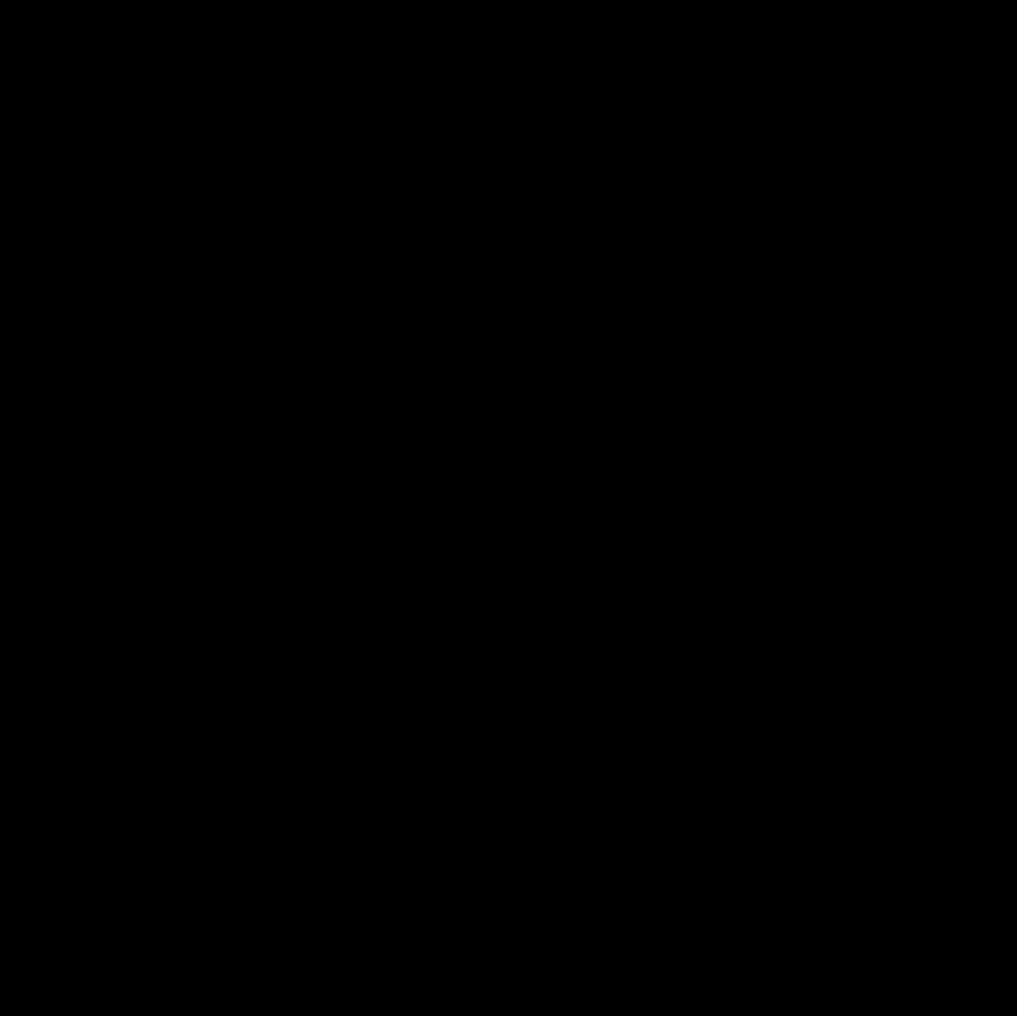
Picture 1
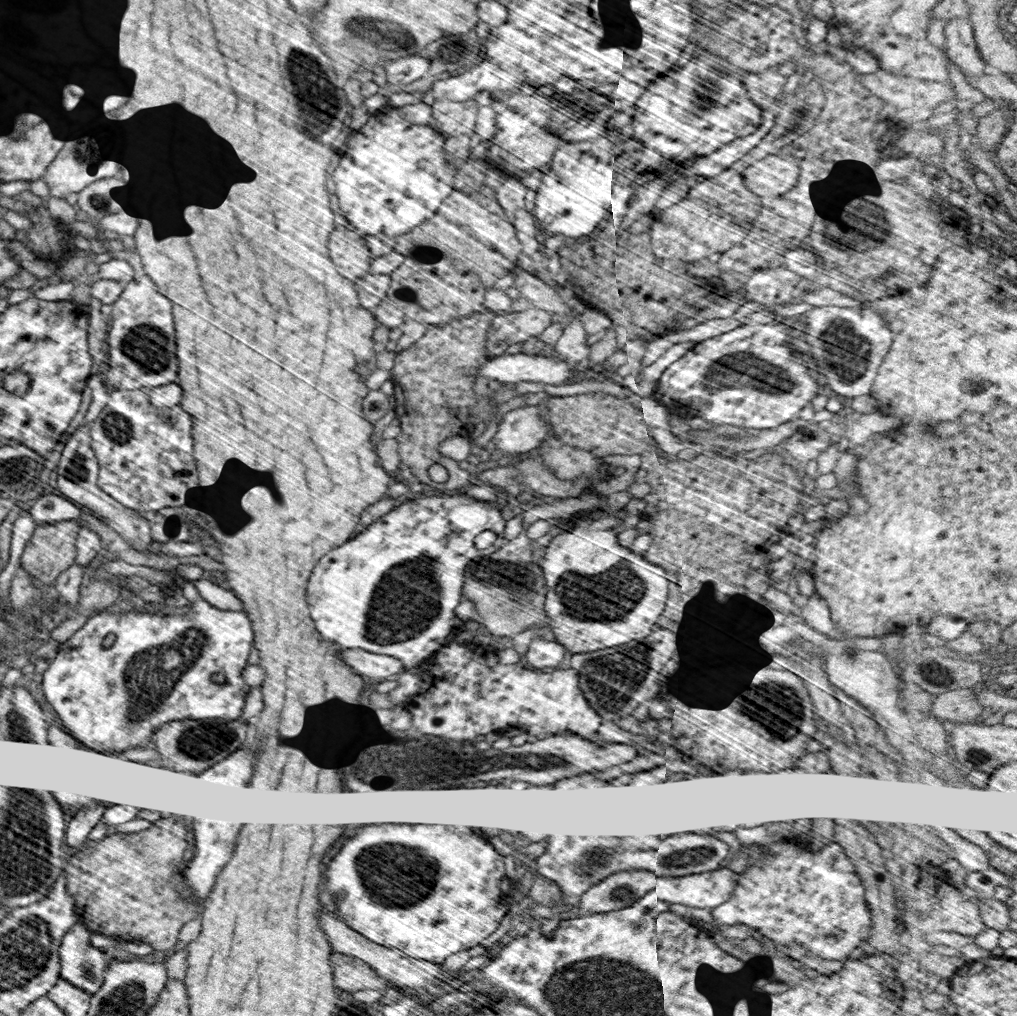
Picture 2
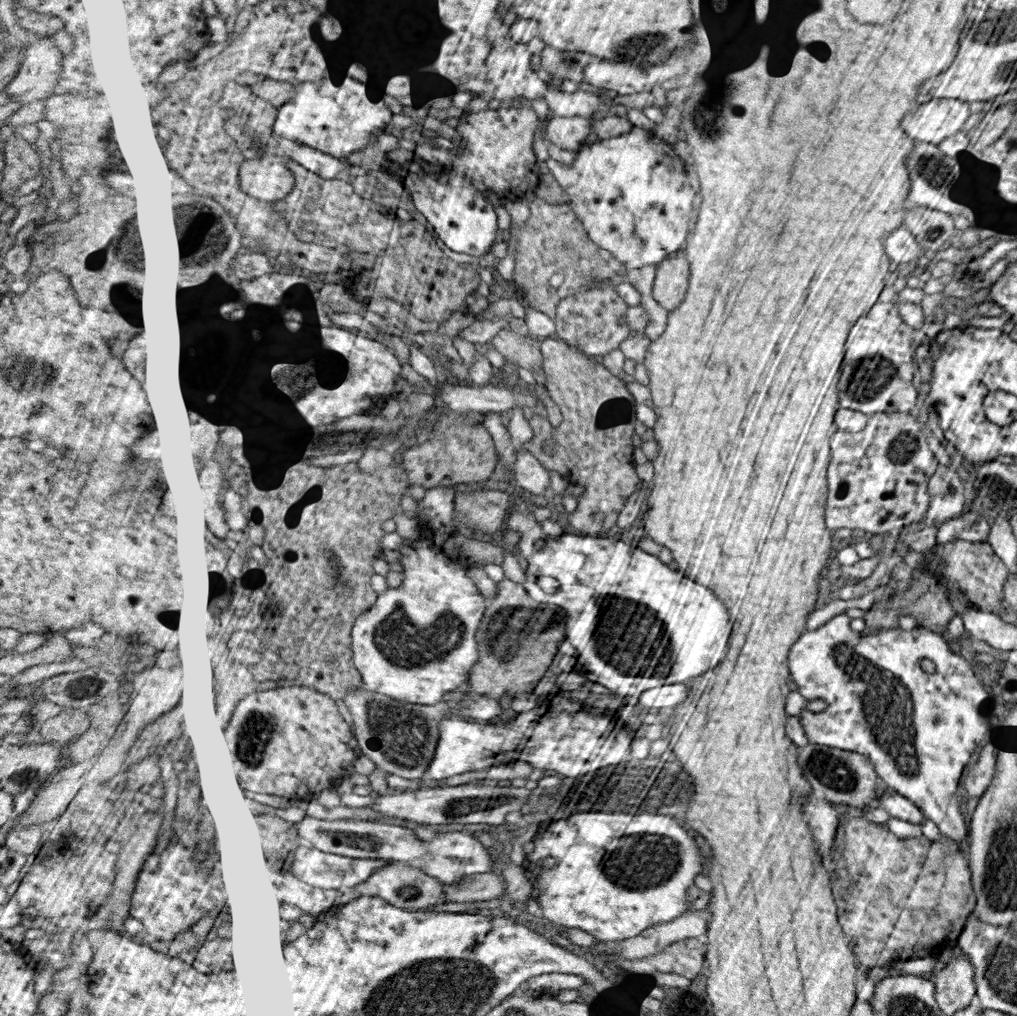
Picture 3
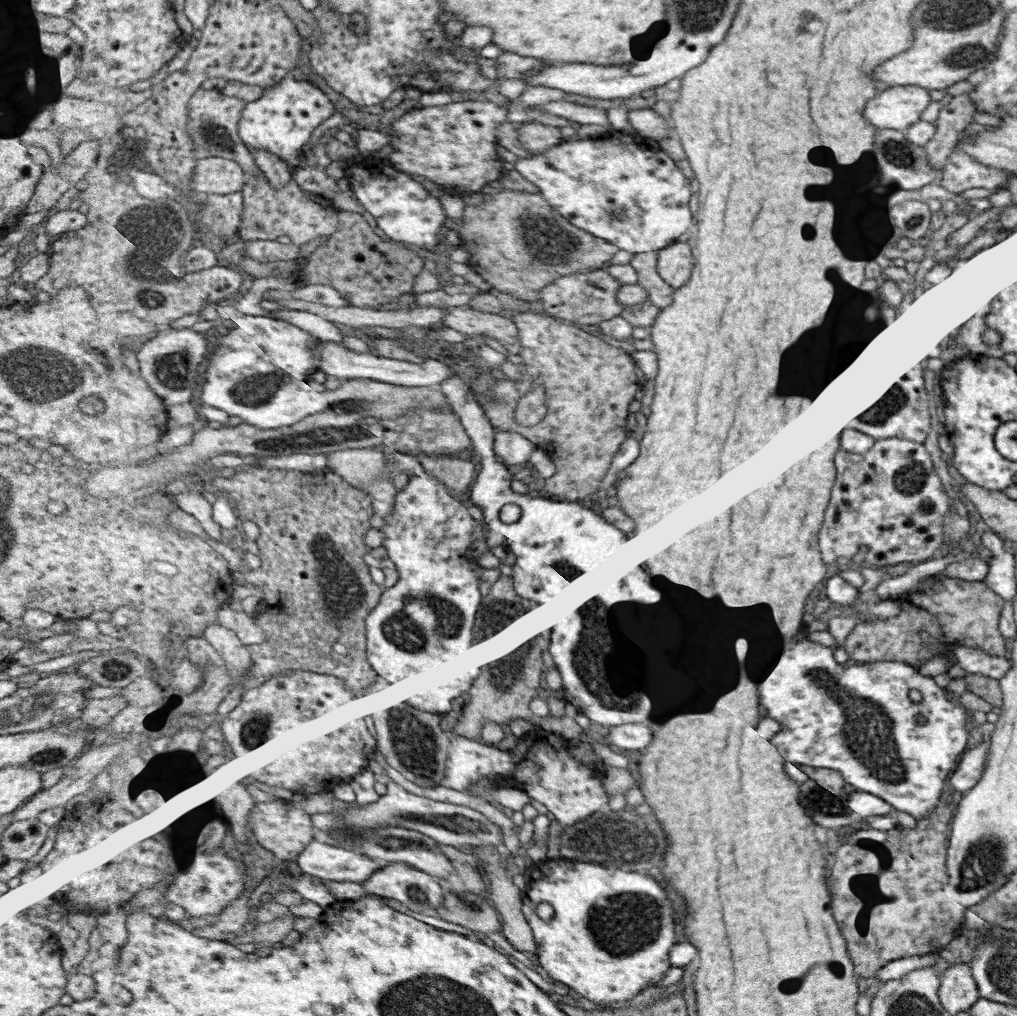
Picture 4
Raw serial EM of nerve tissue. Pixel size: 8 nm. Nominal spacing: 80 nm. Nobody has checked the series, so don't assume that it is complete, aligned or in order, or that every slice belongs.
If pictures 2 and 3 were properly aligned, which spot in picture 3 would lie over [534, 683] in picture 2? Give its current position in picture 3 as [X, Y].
[488, 730]

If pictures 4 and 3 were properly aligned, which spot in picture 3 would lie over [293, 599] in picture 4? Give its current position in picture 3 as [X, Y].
[288, 603]

